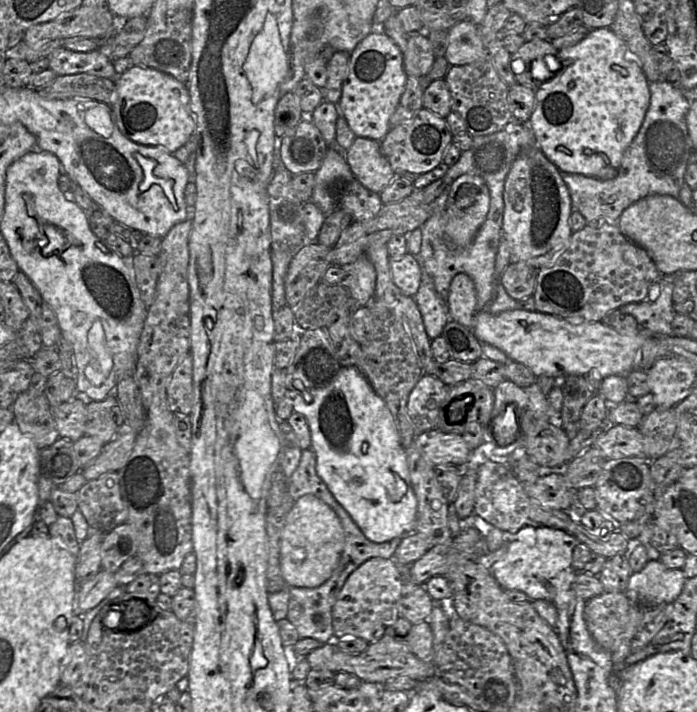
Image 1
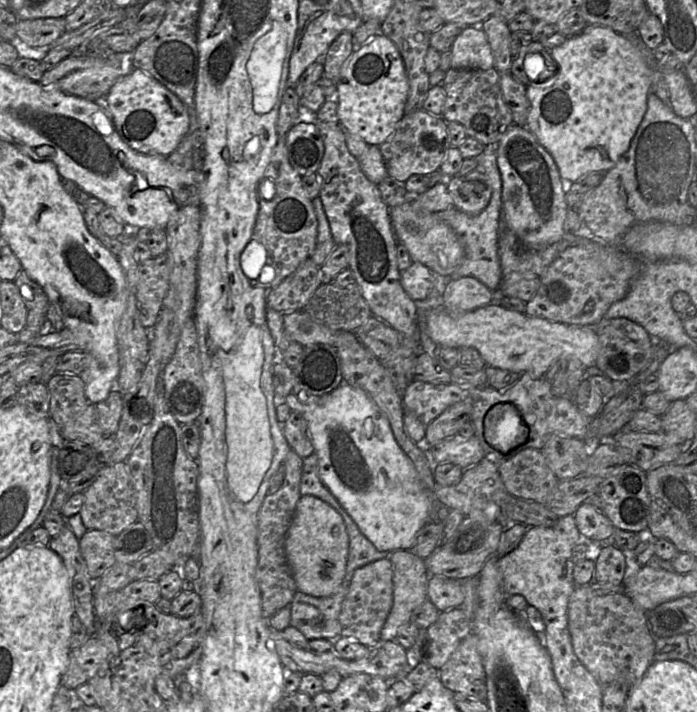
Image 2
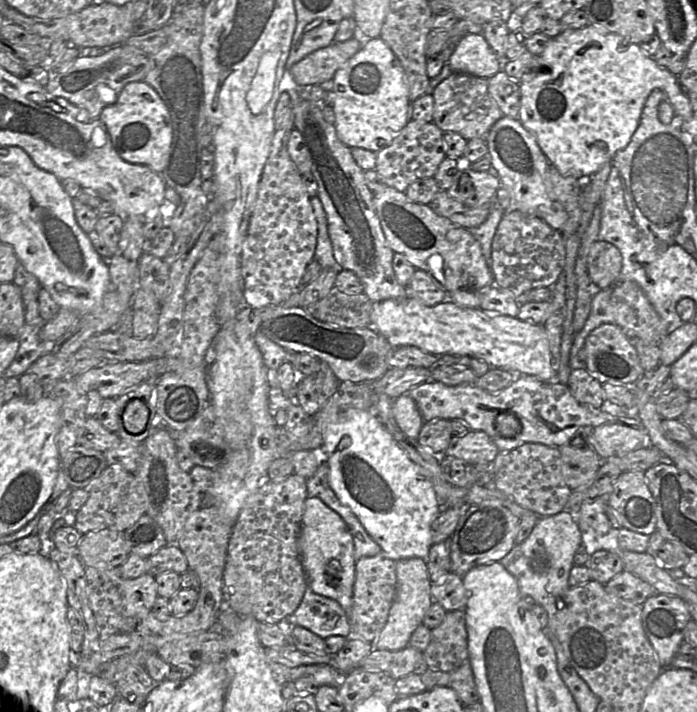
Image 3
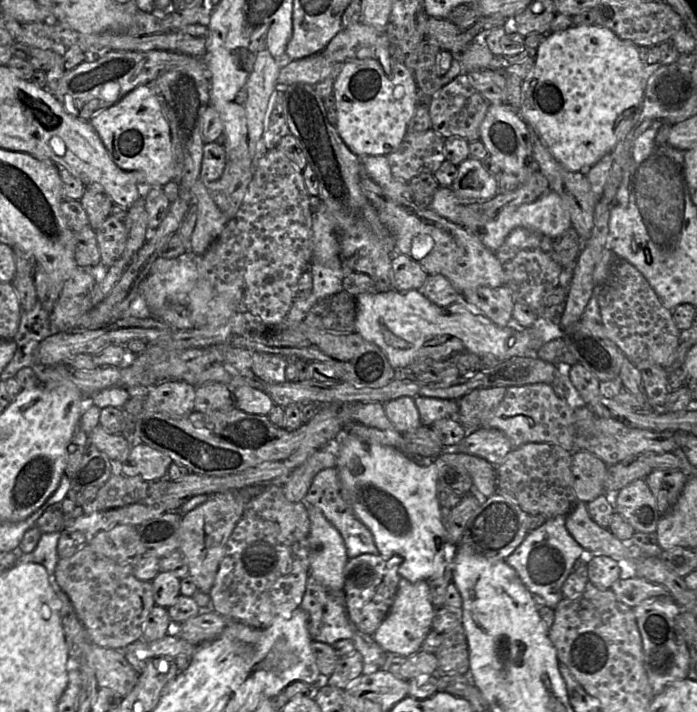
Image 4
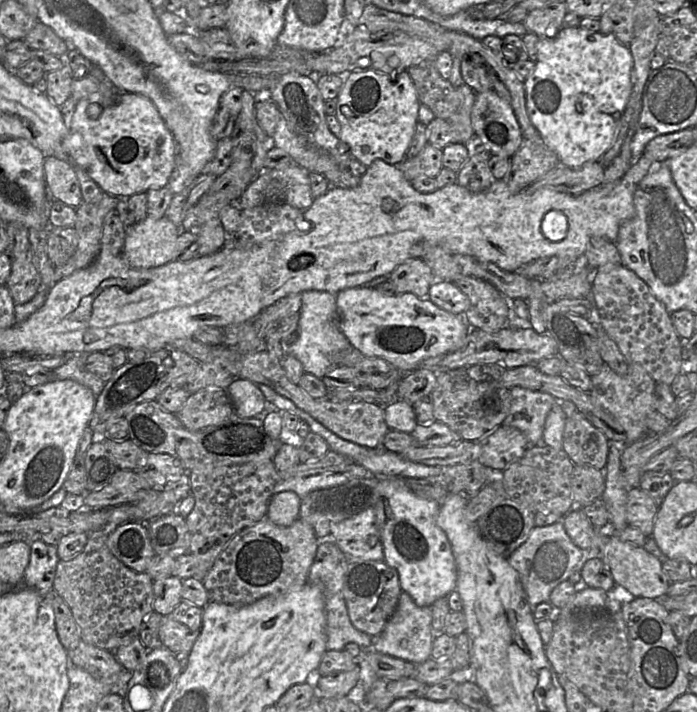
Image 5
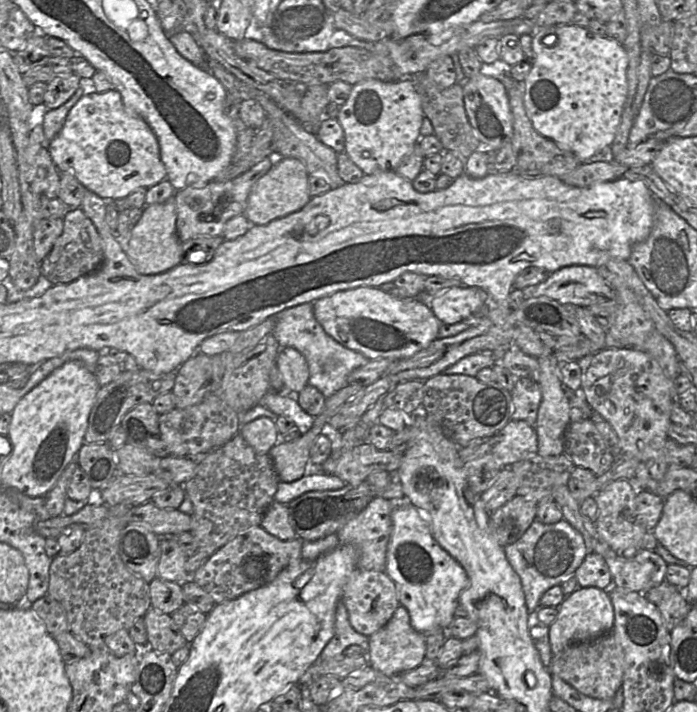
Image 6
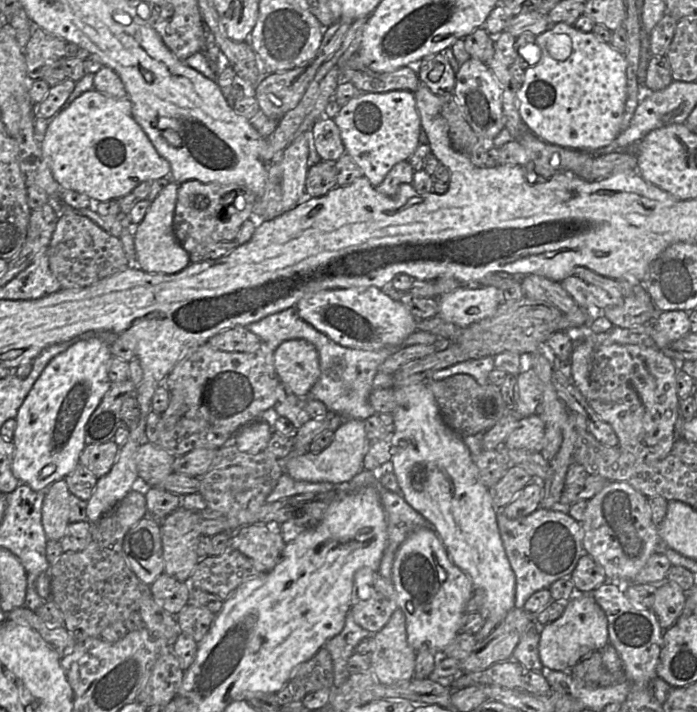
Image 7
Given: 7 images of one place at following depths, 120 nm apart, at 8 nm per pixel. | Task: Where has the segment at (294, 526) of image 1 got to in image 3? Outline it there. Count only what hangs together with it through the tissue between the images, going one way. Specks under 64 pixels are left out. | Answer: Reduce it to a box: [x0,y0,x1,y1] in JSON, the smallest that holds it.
[298,497,355,618]

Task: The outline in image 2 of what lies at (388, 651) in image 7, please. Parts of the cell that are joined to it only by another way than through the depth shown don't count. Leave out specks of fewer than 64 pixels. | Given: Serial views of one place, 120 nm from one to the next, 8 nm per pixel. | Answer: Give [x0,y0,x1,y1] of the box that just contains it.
[381,550,429,640]

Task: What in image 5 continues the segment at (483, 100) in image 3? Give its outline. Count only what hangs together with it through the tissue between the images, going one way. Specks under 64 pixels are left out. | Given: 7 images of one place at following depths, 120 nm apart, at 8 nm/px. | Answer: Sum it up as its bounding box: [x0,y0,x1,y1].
[427,84,476,149]

